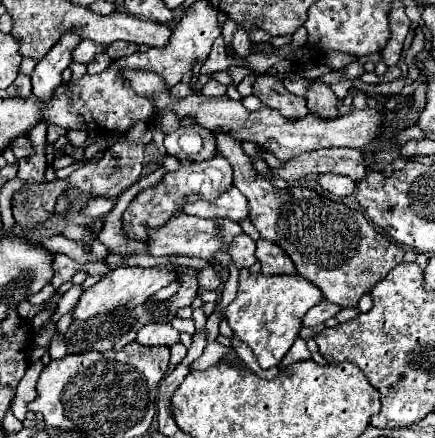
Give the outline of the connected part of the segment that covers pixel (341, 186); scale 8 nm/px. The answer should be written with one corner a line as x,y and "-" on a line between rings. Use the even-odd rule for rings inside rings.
326,173
326,175
320,175
318,181
320,181
320,185
322,185
328,193
338,195
338,197
346,197
346,195
354,193
354,189
356,189
356,183
354,183
350,177
346,177
346,175

